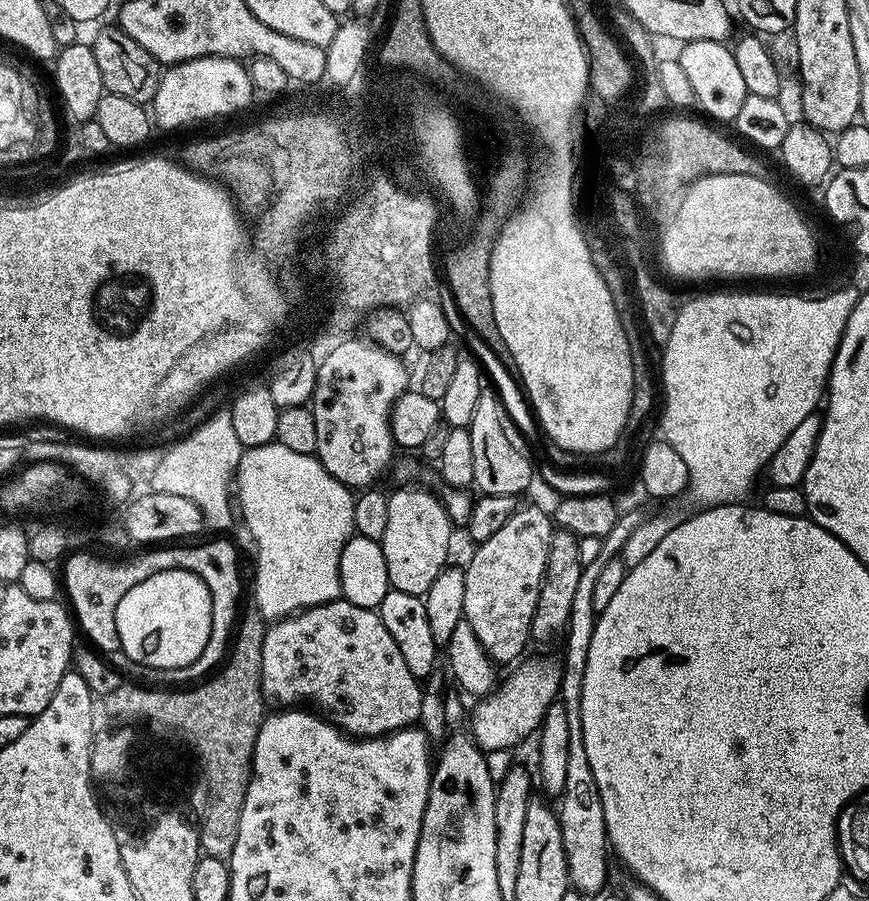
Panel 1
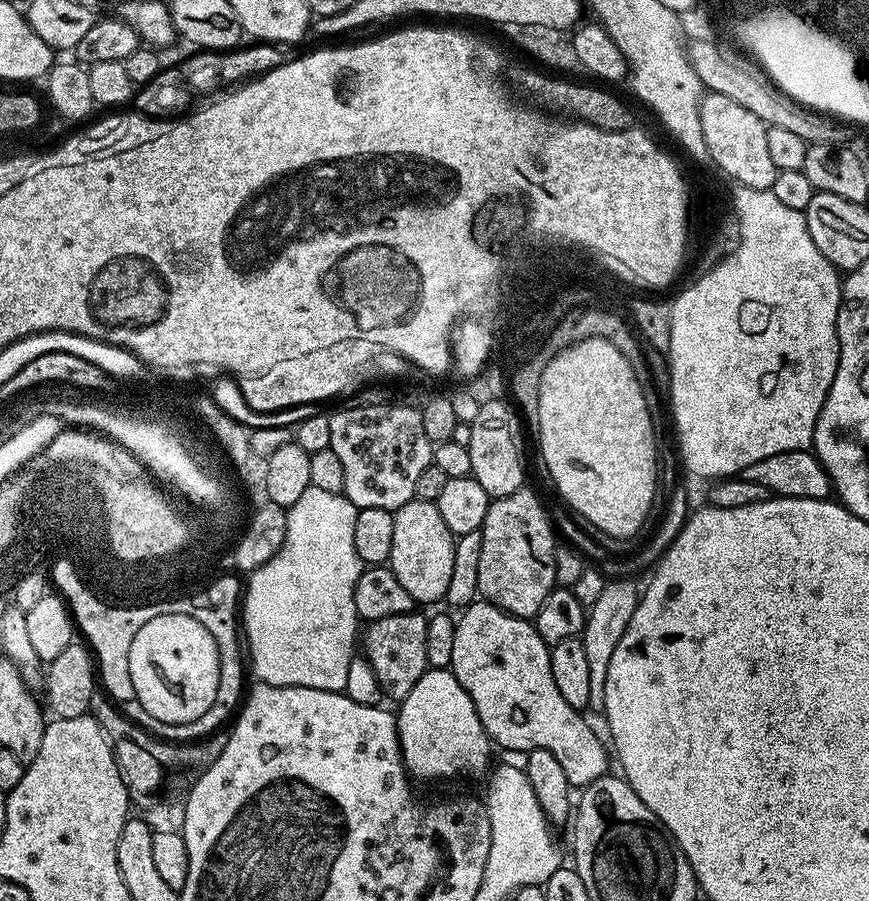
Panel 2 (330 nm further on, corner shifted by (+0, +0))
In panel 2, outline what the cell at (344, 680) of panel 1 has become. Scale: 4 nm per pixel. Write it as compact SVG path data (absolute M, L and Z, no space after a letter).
M413 610L406 614L394 614L394 618L373 620L367 625L368 633L363 633L362 648L364 656L376 675L376 680L393 696L396 702L404 699L410 690L414 690L414 682L422 678L429 667L427 662L426 638L429 617Z

